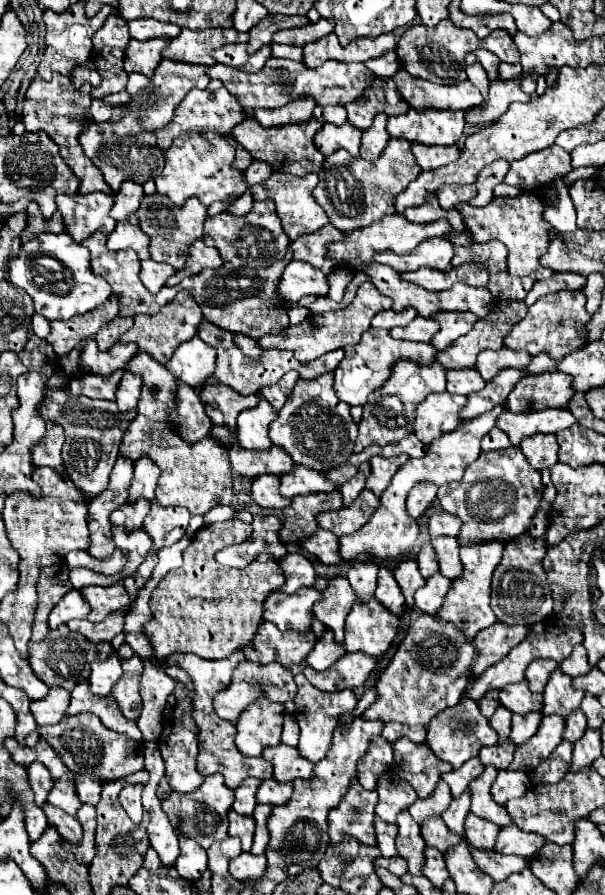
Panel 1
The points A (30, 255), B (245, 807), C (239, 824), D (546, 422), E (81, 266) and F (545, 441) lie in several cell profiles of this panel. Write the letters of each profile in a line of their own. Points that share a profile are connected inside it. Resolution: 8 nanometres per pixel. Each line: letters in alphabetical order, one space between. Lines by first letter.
A E
B
C
D
F

